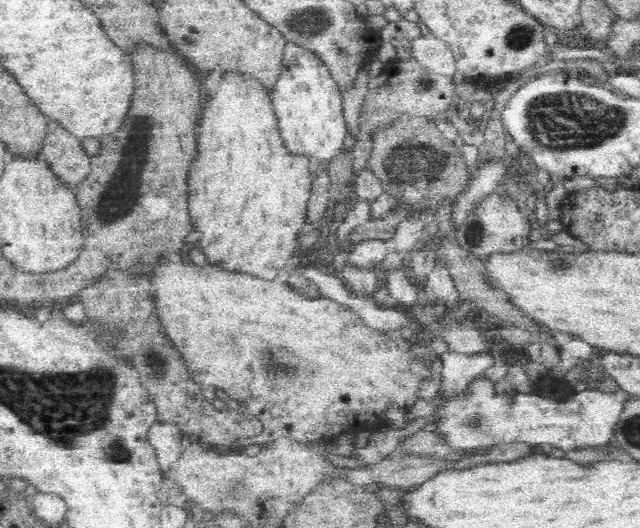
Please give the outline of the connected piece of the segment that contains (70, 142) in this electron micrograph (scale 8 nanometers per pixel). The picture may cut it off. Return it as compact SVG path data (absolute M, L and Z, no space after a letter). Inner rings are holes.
M50 120L47 130L39 156L47 160L60 180L75 189L89 175L92 159L84 150L82 140L72 136L58 122Z

